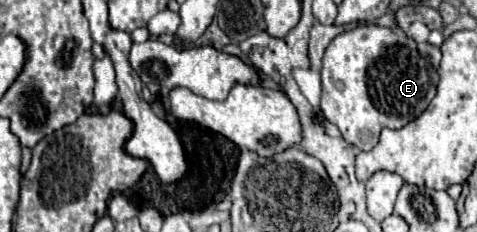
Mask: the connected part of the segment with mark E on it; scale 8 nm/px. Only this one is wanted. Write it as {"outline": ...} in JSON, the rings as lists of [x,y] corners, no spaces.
{"outline":[[[366,24],[366,26],[356,26],[354,30],[348,30],[340,36],[336,36],[330,46],[326,48],[324,52],[324,58],[322,58],[322,112],[324,112],[324,118],[332,124],[336,124],[344,136],[344,140],[352,146],[356,146],[358,150],[372,150],[376,144],[378,144],[378,136],[382,132],[382,128],[402,128],[406,126],[408,122],[412,122],[414,118],[418,118],[426,106],[430,104],[430,100],[434,98],[436,94],[436,86],[438,86],[438,64],[440,64],[440,58],[442,58],[442,52],[440,48],[432,46],[432,44],[422,44],[418,46],[418,42],[414,42],[412,38],[408,38],[404,32],[400,30],[392,30],[392,28],[382,28],[382,26],[372,26],[372,24]]]}

